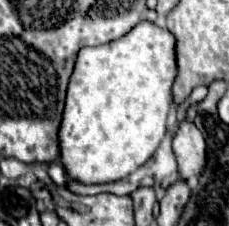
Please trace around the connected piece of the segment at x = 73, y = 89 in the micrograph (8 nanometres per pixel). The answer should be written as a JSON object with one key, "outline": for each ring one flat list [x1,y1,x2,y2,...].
{"outline":[[139,22,129,34,115,42,81,48,69,80,59,126,59,158,65,174,81,184,107,184,123,180,143,166,167,134,167,112,175,74,175,36,151,22]]}

